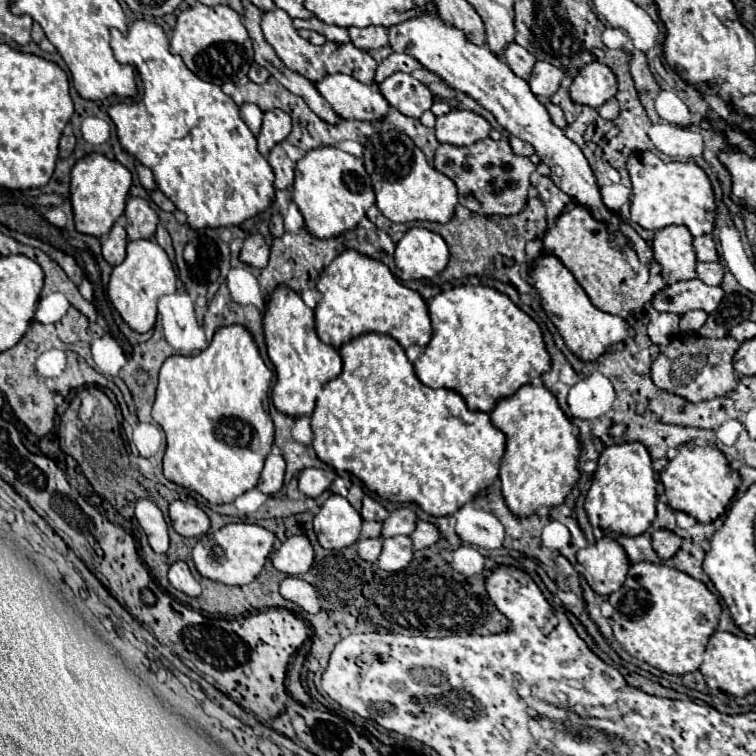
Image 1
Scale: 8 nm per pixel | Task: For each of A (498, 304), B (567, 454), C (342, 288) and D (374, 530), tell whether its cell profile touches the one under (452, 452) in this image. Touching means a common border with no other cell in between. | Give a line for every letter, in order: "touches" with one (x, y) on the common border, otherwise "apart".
A: touches (447, 389)
B: touches (504, 445)
C: touches (377, 333)
D: apart

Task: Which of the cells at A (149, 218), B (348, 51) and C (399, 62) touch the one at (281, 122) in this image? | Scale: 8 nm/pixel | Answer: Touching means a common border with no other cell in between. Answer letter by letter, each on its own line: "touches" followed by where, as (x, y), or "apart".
A: apart
B: apart
C: apart

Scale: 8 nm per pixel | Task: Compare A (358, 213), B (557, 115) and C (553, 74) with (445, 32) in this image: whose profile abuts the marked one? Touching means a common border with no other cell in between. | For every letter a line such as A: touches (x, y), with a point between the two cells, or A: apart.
A: apart
B: touches (550, 116)
C: touches (533, 92)

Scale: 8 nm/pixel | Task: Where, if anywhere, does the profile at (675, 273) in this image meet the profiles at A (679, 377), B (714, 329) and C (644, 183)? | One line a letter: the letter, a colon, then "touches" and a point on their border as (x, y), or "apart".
A: apart
B: apart
C: touches (677, 224)

